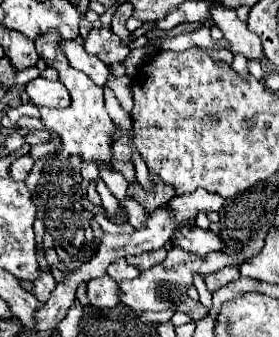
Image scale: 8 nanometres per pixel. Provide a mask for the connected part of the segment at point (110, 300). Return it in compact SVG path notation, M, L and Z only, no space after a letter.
M101 276L89 282L87 288L87 296L89 296L89 304L97 306L97 308L111 308L119 304L119 294L115 294L115 286L117 282L111 276Z

